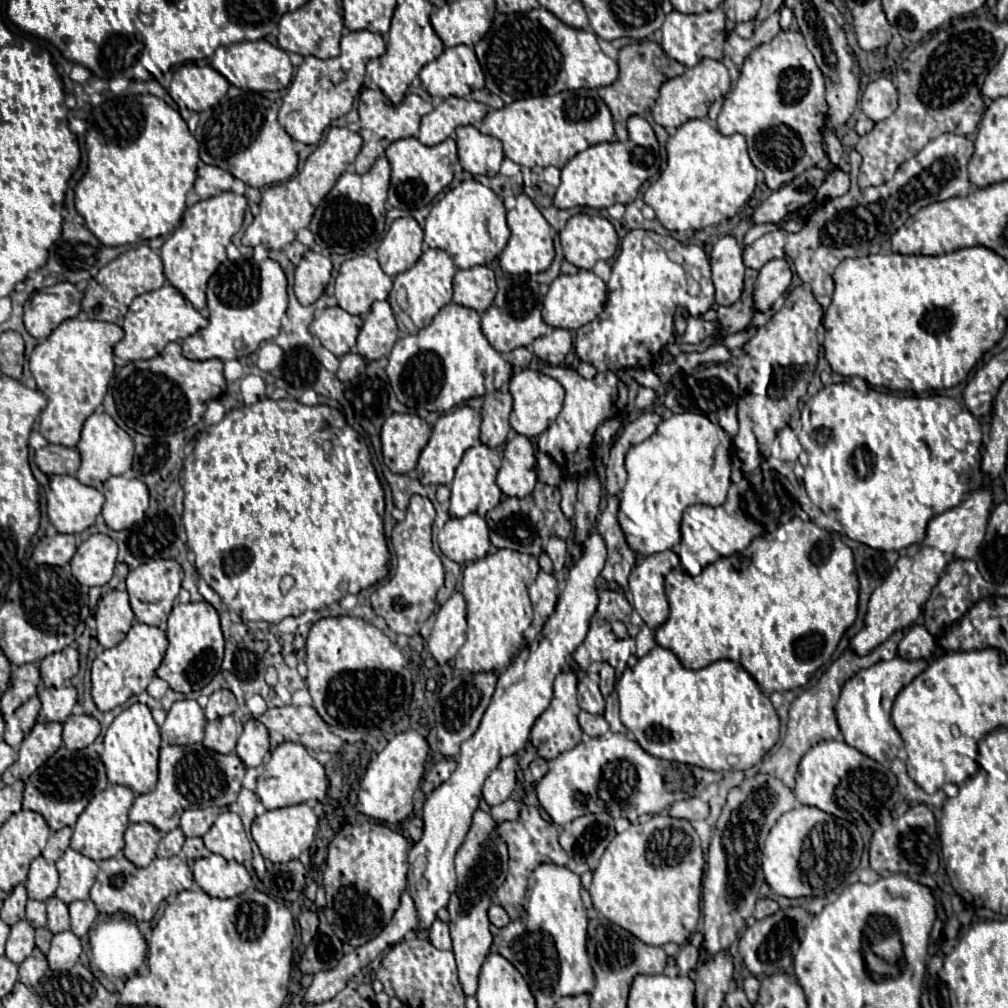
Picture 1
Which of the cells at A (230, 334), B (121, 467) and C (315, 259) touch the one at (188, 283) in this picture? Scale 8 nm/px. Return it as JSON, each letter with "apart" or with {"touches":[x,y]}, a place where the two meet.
{"A":{"touches":[206,284]},"B":"apart","C":"apart"}

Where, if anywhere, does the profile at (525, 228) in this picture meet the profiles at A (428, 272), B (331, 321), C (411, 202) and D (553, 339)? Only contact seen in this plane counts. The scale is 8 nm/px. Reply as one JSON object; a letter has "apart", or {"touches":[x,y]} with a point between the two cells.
{"A":"apart","B":"apart","C":"apart","D":"apart"}

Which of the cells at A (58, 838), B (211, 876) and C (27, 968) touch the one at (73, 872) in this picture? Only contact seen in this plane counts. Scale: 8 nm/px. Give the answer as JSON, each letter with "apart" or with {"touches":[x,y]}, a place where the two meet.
{"A":{"touches":[61,856]},"B":"apart","C":"apart"}

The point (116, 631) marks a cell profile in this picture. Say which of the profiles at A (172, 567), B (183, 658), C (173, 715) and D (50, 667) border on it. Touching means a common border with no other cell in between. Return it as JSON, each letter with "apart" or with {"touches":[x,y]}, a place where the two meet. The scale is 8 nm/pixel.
{"A":{"touches":[130,606]},"B":"apart","C":"apart","D":"apart"}

